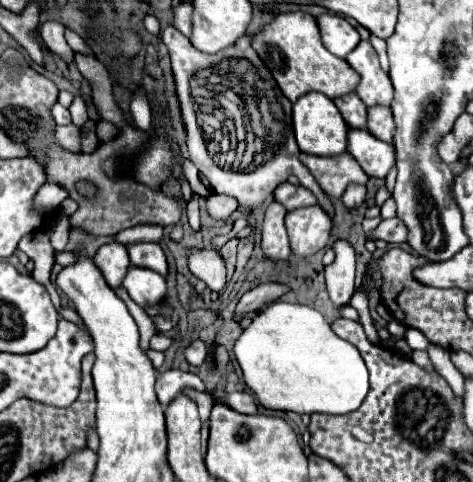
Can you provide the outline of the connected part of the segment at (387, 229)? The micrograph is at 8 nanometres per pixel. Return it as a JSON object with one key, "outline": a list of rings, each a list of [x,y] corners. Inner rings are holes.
{"outline":[[[390,218],[390,220],[382,220],[378,224],[378,228],[366,236],[366,240],[384,240],[384,242],[406,242],[406,226],[402,222],[398,222],[398,218]]]}

